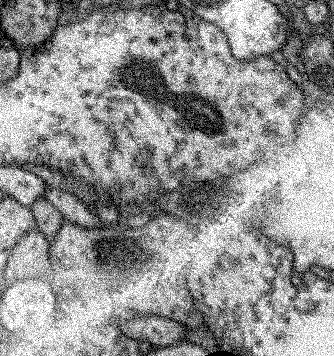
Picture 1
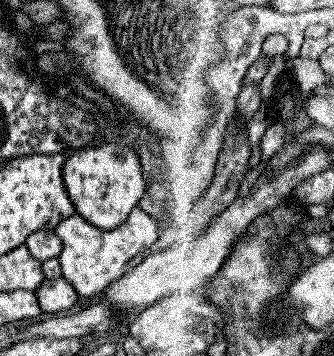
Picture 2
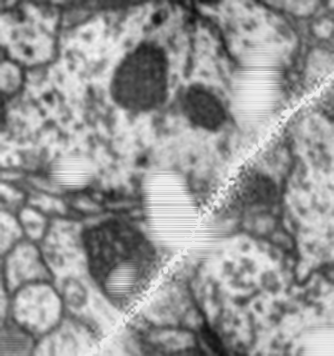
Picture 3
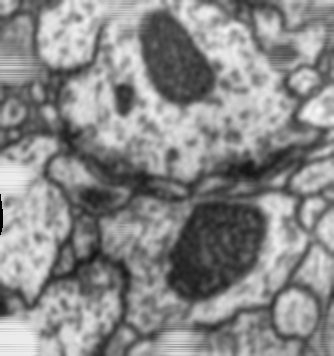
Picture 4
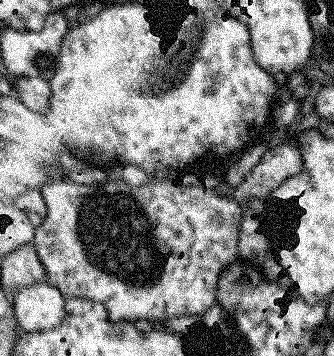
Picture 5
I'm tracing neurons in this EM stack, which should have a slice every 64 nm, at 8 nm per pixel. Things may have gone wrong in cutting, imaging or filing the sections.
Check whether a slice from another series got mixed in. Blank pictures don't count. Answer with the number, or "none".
2

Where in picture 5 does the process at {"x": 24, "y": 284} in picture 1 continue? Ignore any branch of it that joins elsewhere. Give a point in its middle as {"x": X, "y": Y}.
{"x": 38, "y": 307}

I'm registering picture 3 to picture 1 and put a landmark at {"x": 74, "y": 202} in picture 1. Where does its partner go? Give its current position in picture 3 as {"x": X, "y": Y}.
{"x": 67, "y": 205}

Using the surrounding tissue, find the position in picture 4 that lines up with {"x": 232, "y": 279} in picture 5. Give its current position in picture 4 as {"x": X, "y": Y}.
{"x": 103, "y": 290}

